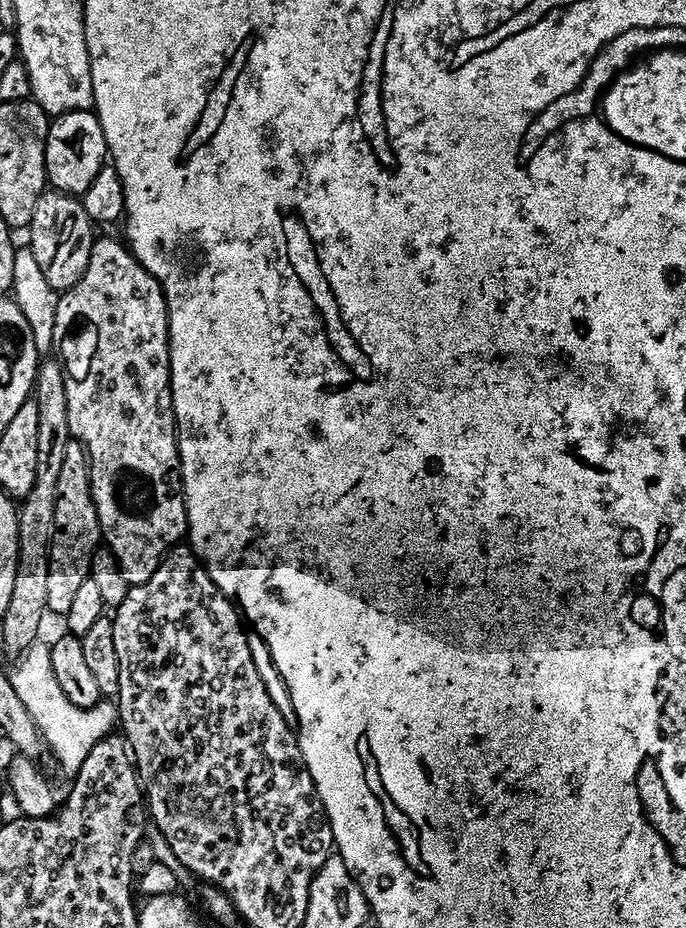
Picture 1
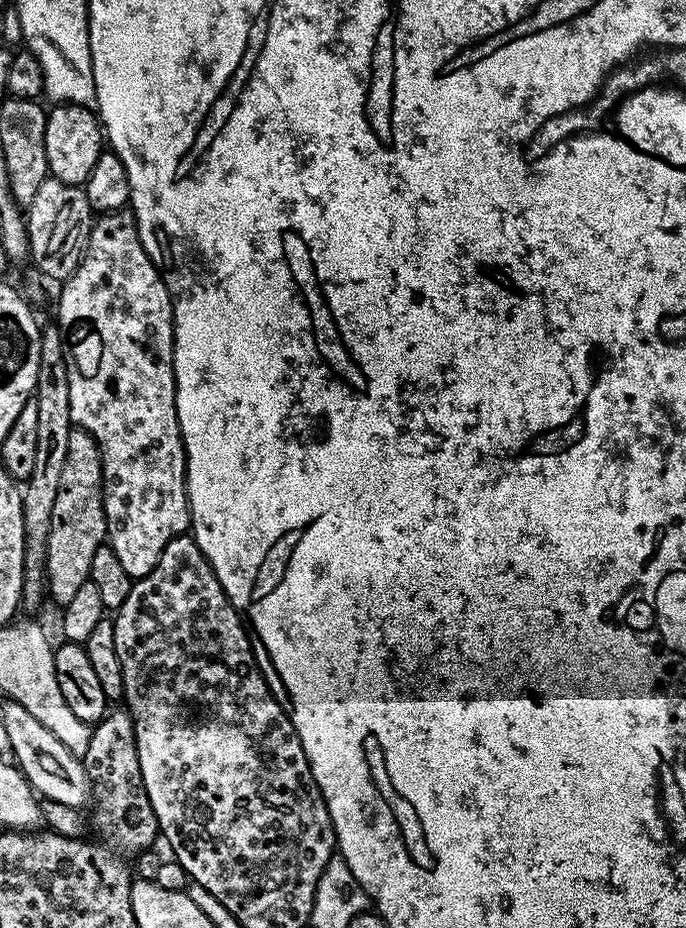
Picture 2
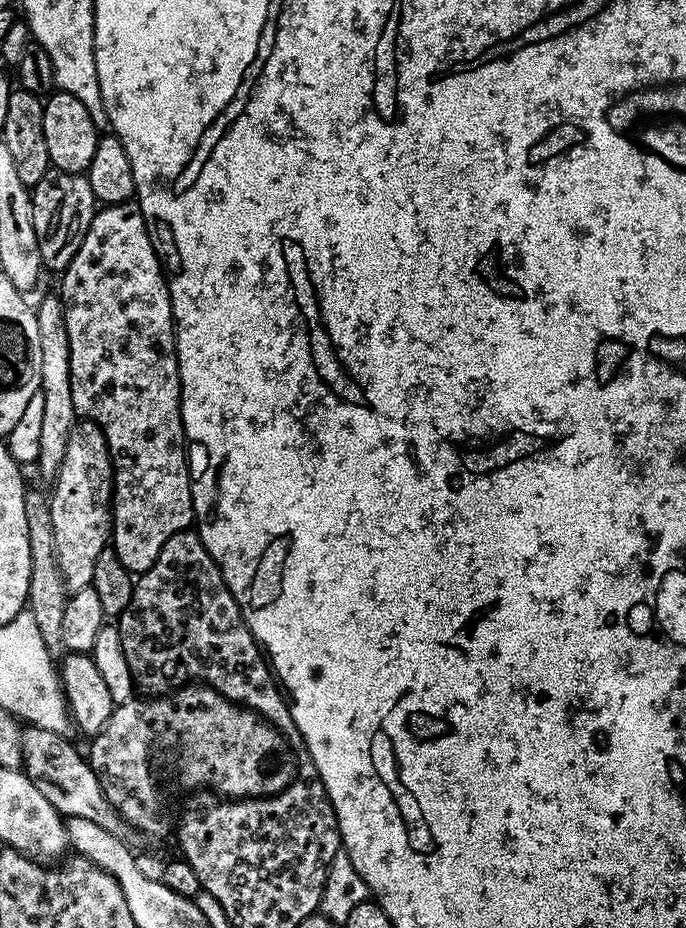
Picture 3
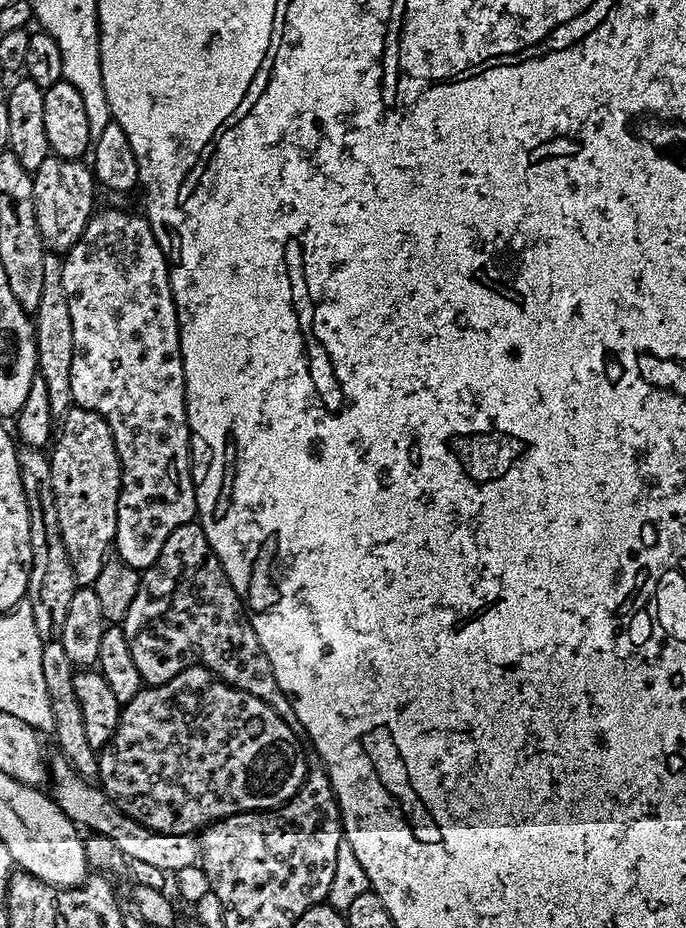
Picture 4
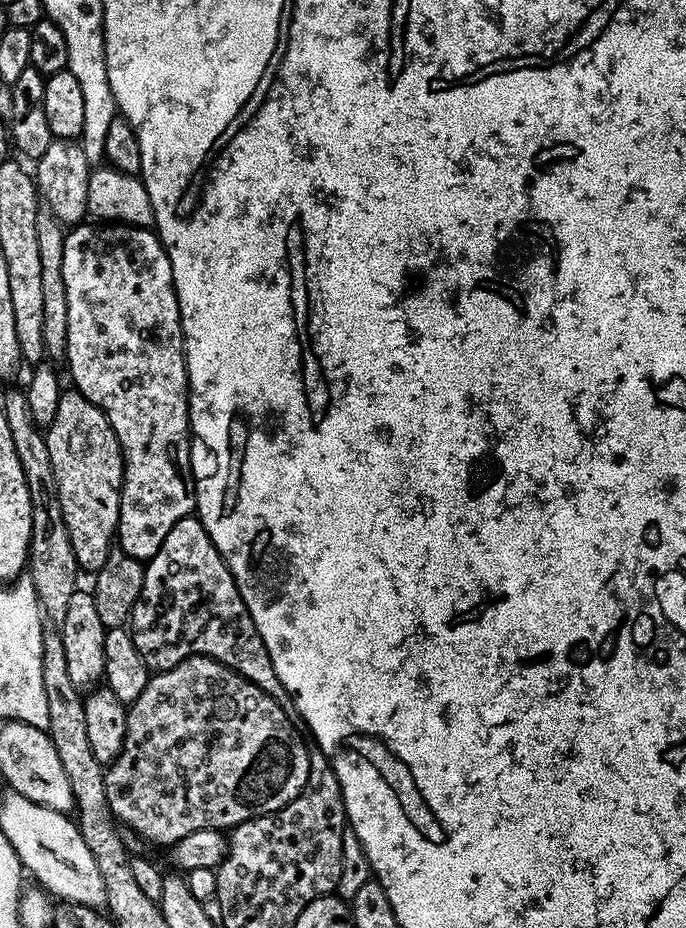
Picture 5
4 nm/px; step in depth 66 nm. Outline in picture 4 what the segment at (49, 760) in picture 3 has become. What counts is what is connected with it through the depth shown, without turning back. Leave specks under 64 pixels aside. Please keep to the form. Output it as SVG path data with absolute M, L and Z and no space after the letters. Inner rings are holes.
M53 756L53 760L52 757L50 760L50 792L56 805L71 818L73 824L81 829L89 828L89 833L105 836L114 842L124 855L125 861L147 862L150 866L158 866L158 870L165 874L174 874L182 870L182 866L190 866L200 860L200 841L195 835L152 832L134 818L130 818L121 808L114 806L112 799L105 796L103 788L78 775L63 756Z

